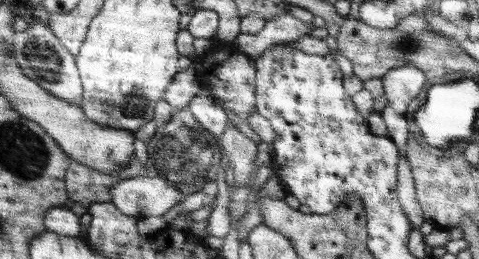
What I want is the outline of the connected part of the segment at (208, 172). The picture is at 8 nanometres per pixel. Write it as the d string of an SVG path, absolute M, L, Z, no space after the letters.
M188 107L179 109L163 125L159 124L155 134L145 145L147 146L149 156L149 166L156 172L155 174L164 177L170 186L178 189L184 196L198 192L202 190L204 184L214 181L218 170L218 163L224 160L223 155L226 154L224 147L219 144L218 137L208 132L205 128L202 128Z

